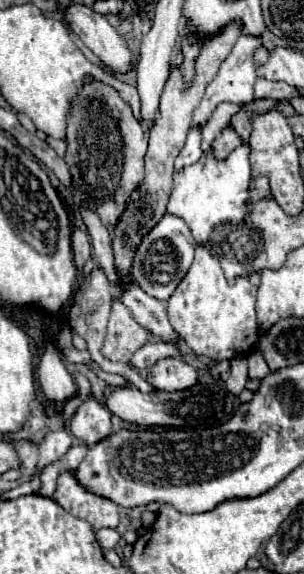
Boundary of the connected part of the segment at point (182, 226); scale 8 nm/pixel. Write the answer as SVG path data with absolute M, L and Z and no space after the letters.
M166 213L162 217L162 221L142 239L142 243L136 251L134 267L132 267L134 281L148 295L152 295L160 301L170 299L170 295L176 291L176 287L180 285L180 281L184 279L184 275L188 273L188 269L192 265L194 247L196 247L196 241L192 239L190 227L180 217Z

